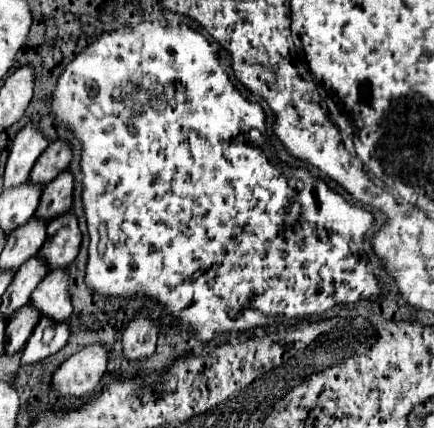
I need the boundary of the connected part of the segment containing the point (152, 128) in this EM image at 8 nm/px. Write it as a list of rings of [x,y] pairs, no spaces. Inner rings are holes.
[[[136,23],[136,25],[128,25],[124,29],[118,29],[118,31],[112,31],[112,33],[104,33],[102,37],[98,37],[98,41],[90,47],[86,47],[80,55],[76,55],[72,59],[72,63],[66,67],[66,71],[62,73],[60,81],[58,81],[58,87],[54,91],[54,99],[52,99],[52,105],[54,105],[54,113],[56,117],[66,125],[70,127],[76,137],[82,141],[82,171],[84,171],[84,189],[82,189],[82,203],[84,203],[84,211],[86,211],[86,219],[88,219],[88,233],[90,233],[90,247],[88,247],[88,267],[86,267],[86,285],[92,287],[94,291],[102,293],[102,295],[120,295],[120,297],[130,297],[130,295],[136,295],[136,293],[146,293],[146,295],[152,295],[156,297],[160,303],[168,305],[170,311],[180,319],[182,323],[182,329],[188,329],[188,331],[194,331],[194,337],[196,339],[212,339],[218,331],[242,331],[242,329],[250,329],[250,327],[256,327],[256,325],[268,325],[274,321],[276,313],[284,313],[288,307],[290,307],[290,317],[304,317],[304,315],[320,315],[328,309],[332,309],[334,305],[338,303],[348,303],[348,301],[358,301],[358,299],[368,299],[368,297],[374,297],[372,291],[378,289],[378,295],[380,295],[380,287],[376,283],[376,277],[372,273],[366,271],[366,263],[362,261],[360,253],[364,251],[364,235],[368,233],[368,229],[372,227],[372,215],[368,211],[364,211],[362,207],[356,207],[356,205],[350,205],[348,201],[344,201],[342,195],[334,193],[330,187],[326,187],[324,181],[312,177],[306,169],[290,169],[290,167],[278,167],[278,165],[272,165],[266,155],[254,147],[254,145],[248,145],[244,143],[244,137],[248,135],[250,129],[258,129],[258,131],[264,131],[264,111],[258,103],[252,103],[252,101],[246,101],[238,89],[230,83],[230,77],[228,73],[220,67],[218,63],[218,53],[210,47],[210,43],[206,41],[206,37],[186,25],[178,25],[174,29],[170,29],[168,25],[158,25],[158,23]]]

